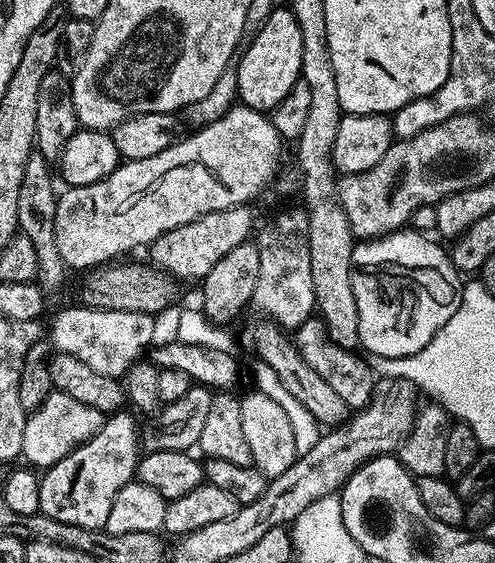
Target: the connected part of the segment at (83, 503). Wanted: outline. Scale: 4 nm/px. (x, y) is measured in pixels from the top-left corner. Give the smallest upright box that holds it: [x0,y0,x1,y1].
[39,410,141,530]

